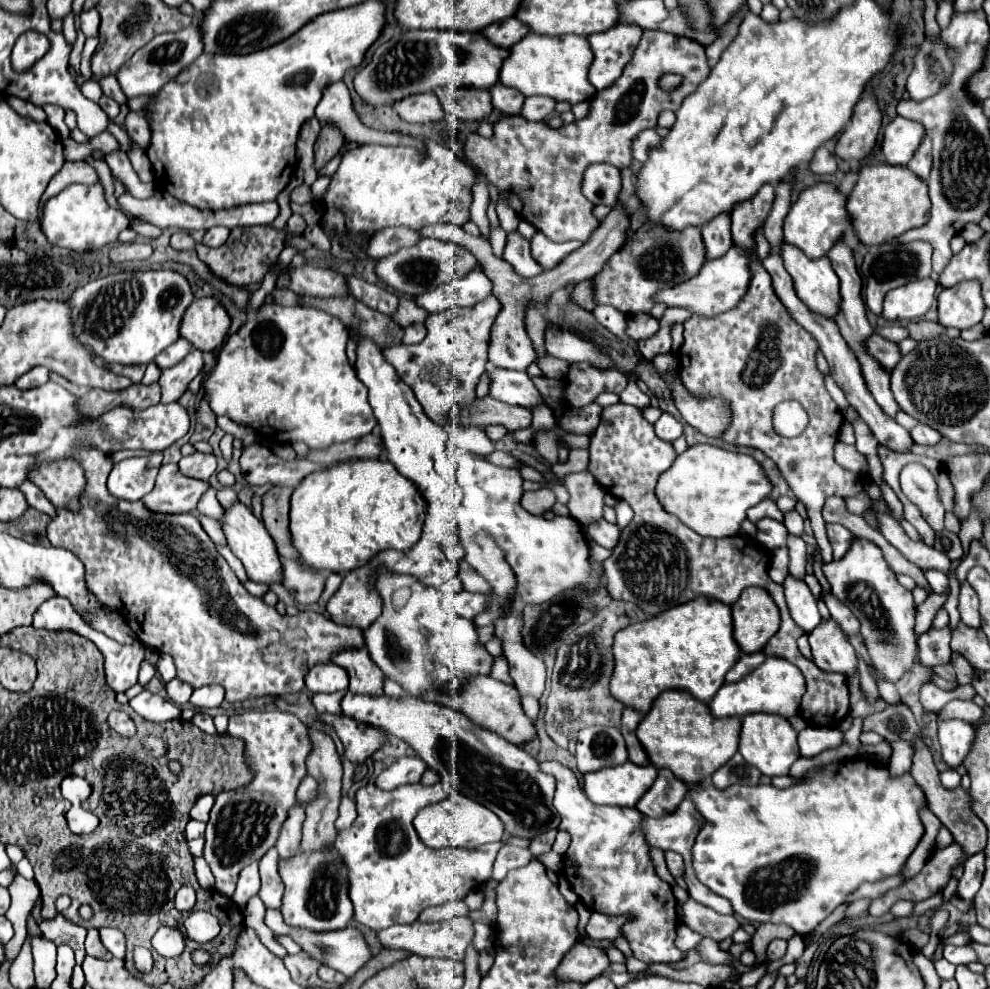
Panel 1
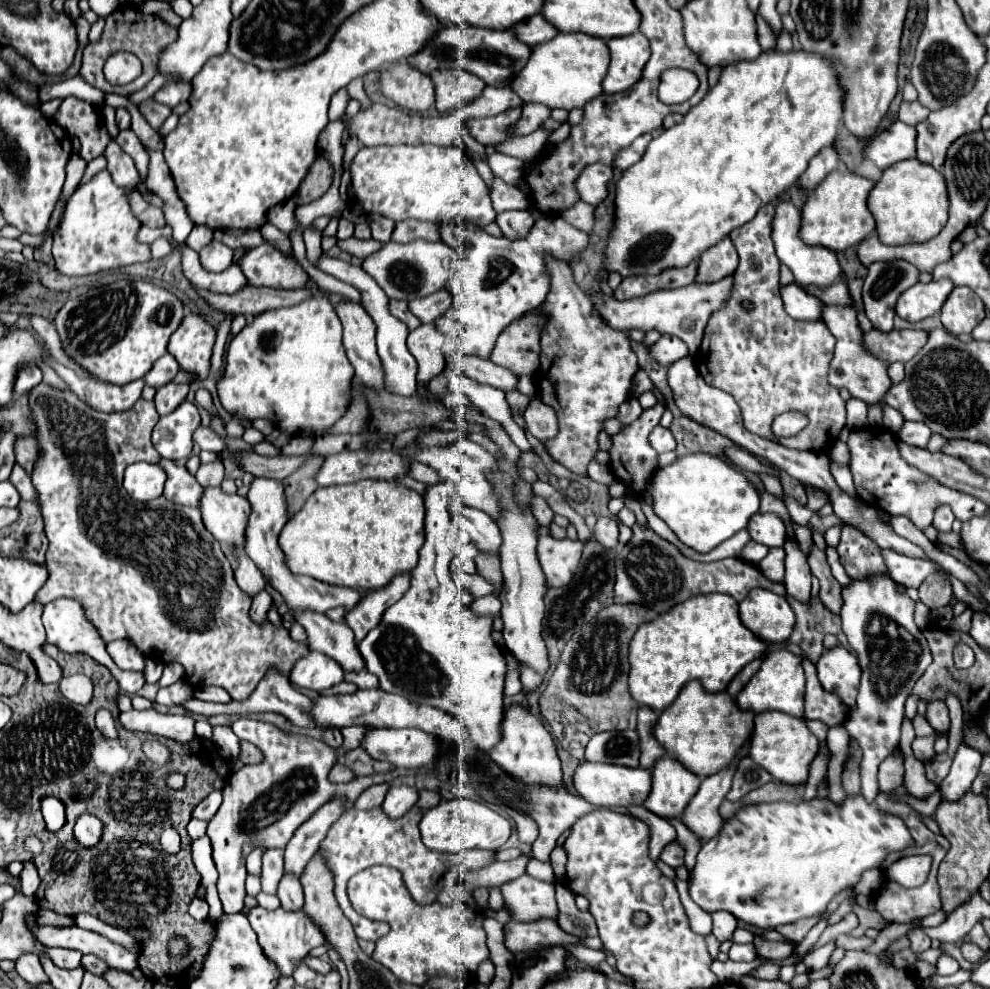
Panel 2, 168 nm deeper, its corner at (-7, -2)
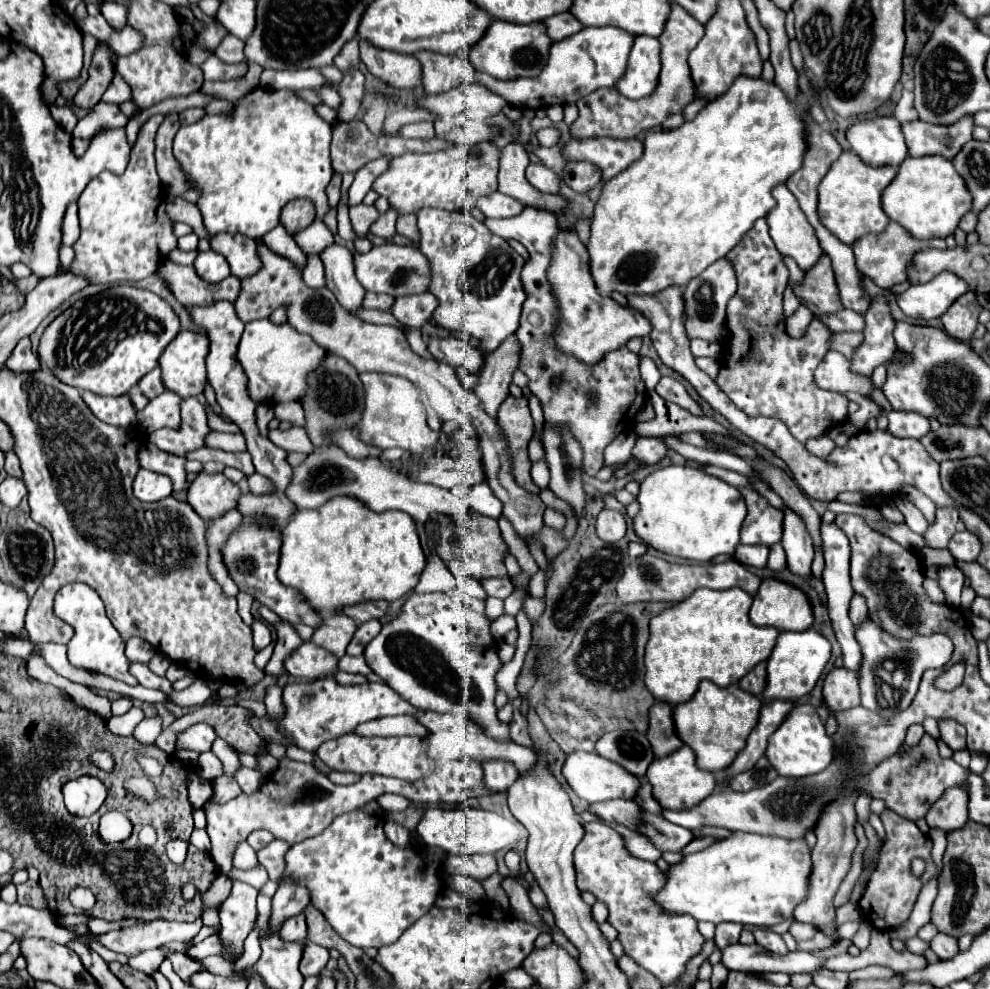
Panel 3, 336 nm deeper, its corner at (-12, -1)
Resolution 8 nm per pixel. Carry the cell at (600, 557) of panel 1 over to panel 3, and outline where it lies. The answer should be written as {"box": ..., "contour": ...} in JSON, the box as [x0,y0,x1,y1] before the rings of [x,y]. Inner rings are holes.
{"box":[498,396,540,494],"contour":[[[508,396],[498,410],[498,424],[502,426],[506,440],[510,442],[512,452],[512,464],[514,464],[514,476],[518,484],[522,484],[526,490],[540,494],[540,488],[534,484],[530,476],[530,458],[528,458],[528,442],[534,434],[534,424],[528,408],[528,400]]]}

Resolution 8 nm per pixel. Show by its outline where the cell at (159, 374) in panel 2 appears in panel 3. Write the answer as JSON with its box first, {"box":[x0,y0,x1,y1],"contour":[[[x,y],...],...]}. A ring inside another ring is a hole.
{"box":[138,368,164,400],"contour":[[[160,368],[148,372],[148,374],[138,382],[138,386],[140,386],[140,390],[142,390],[150,400],[156,398],[158,394],[162,394],[162,392],[164,392],[164,382],[160,382]]]}

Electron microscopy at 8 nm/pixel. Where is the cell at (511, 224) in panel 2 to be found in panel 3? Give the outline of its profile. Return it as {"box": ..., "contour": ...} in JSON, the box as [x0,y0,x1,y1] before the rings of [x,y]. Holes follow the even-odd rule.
{"box":[476,192,524,218],"contour":[[[494,192],[490,196],[484,196],[476,202],[476,206],[488,216],[488,218],[496,218],[496,216],[502,216],[502,218],[508,218],[508,216],[516,216],[522,212],[524,204],[502,194],[502,192]]]}

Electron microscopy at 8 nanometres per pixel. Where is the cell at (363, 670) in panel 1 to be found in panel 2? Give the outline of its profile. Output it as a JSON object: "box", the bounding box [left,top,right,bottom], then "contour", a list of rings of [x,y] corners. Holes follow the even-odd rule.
{"box":[293,609,363,671],"contour":[[[297,609],[293,611],[295,623],[303,625],[309,639],[309,649],[319,653],[331,655],[331,659],[339,661],[345,671],[359,671],[363,667],[363,657],[357,653],[357,643],[353,631],[347,623],[335,623],[327,615],[311,611],[311,609]]]}

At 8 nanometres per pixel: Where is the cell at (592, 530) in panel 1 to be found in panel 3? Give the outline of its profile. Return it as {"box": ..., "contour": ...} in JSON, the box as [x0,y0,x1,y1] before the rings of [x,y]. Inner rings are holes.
{"box":[596,510,626,542],"contour":[[[602,510],[596,518],[596,532],[604,542],[618,542],[626,536],[626,520],[620,512]]]}

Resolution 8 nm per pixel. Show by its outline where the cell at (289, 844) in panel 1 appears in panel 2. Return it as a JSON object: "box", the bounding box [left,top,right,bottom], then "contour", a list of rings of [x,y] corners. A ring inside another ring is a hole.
{"box":[277,875,303,911],"contour":[[[285,875],[279,883],[277,897],[281,899],[281,907],[285,911],[299,911],[303,907],[303,889],[299,887],[299,879],[291,879],[291,875]]]}

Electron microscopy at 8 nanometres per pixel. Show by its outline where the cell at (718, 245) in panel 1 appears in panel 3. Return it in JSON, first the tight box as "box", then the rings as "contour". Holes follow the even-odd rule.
{"box":[684,258,736,342],"contour":[[[720,258],[704,274],[692,278],[688,286],[684,288],[684,300],[686,300],[686,332],[688,338],[702,338],[708,342],[722,342],[726,338],[724,318],[726,318],[726,304],[736,294],[736,272],[728,258]]]}

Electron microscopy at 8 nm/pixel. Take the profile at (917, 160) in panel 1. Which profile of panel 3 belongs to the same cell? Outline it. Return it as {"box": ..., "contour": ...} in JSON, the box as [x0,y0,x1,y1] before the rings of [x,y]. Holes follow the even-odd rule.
{"box":[902,114,972,160],"contour":[[[966,114],[952,126],[932,126],[930,122],[920,120],[902,124],[910,156],[942,156],[946,160],[952,160],[960,148],[972,140],[972,130],[972,114]]]}

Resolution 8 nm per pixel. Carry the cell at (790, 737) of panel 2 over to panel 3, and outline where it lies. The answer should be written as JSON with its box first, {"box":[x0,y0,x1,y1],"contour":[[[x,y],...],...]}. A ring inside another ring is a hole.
{"box":[766,706,832,778],"contour":[[[794,706],[778,730],[768,738],[766,758],[772,762],[776,772],[786,778],[804,778],[826,770],[832,762],[832,738],[826,734],[824,724],[820,722],[814,706]]]}

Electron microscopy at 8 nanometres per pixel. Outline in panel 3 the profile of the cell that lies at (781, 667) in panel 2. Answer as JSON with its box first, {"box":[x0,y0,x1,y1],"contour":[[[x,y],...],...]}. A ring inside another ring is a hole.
{"box":[762,628,830,704],"contour":[[[808,628],[804,632],[782,632],[768,658],[768,676],[766,676],[766,688],[762,692],[762,702],[764,704],[770,704],[774,700],[798,702],[814,688],[828,658],[830,658],[830,642],[816,630]]]}

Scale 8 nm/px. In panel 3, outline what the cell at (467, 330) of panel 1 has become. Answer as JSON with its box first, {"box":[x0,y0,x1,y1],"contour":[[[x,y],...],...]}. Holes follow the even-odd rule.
{"box":[418,208,526,354],"contour":[[[422,208],[418,212],[420,250],[432,262],[430,292],[440,300],[432,320],[446,330],[476,336],[480,350],[490,354],[502,340],[518,330],[520,308],[526,300],[520,272],[524,258],[508,242],[492,234],[480,220],[466,212]]]}

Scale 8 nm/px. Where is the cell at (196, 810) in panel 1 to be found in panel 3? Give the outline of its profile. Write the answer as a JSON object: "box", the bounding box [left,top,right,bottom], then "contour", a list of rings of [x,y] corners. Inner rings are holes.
{"box":[212,776,240,804],"contour":[[[220,776],[214,780],[214,794],[212,794],[212,800],[214,804],[226,804],[228,800],[236,798],[240,794],[240,786],[234,778],[230,776]]]}

